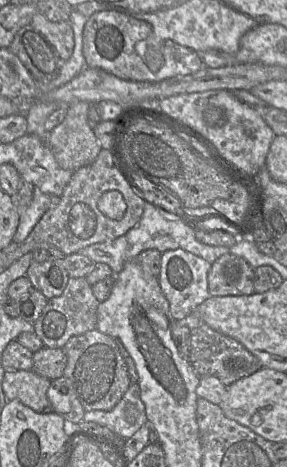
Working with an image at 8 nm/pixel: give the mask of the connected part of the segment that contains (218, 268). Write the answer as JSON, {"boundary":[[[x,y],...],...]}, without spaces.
{"boundary":[[[231,253],[222,255],[211,264],[208,273],[210,296],[254,294],[254,270],[241,257]]]}

